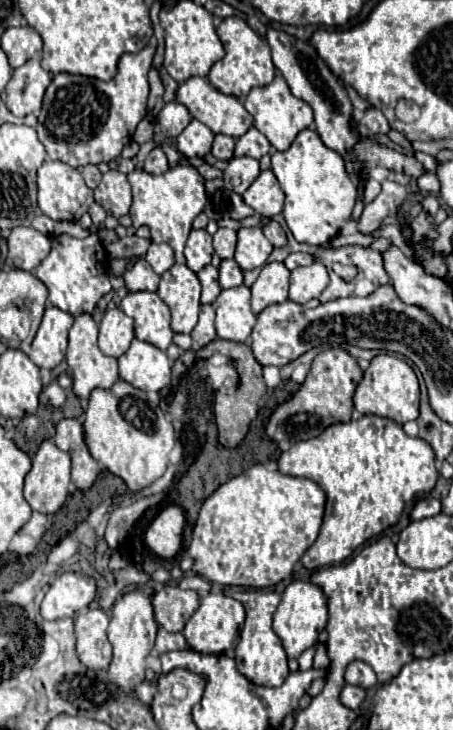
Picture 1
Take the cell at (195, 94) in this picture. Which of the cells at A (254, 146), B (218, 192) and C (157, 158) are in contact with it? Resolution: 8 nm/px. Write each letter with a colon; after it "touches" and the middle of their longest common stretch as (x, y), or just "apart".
A: touches (245, 132)
B: apart
C: apart

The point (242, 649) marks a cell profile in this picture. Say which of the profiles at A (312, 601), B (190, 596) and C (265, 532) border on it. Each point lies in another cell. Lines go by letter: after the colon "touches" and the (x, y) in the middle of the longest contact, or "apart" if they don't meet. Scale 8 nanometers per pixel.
A: touches (275, 631)
B: apart
C: touches (250, 587)

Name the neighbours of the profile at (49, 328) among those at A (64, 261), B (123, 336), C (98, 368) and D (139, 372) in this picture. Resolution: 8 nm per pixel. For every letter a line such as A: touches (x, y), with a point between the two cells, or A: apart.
A: touches (61, 309)
B: apart
C: touches (68, 337)
D: apart

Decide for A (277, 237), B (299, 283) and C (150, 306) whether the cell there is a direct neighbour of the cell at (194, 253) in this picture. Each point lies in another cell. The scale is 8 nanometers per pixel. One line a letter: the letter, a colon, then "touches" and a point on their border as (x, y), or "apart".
A: apart
B: apart
C: apart

